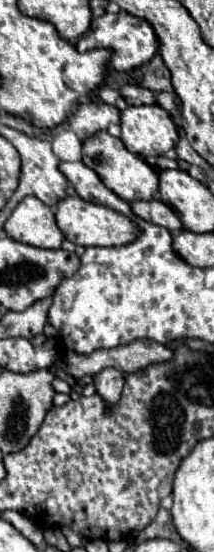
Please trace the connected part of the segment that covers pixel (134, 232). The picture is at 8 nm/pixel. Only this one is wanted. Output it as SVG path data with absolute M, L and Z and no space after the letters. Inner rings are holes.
M66 195L64 199L60 199L54 207L54 215L56 215L56 223L58 223L60 231L74 245L82 245L82 247L116 247L116 245L126 245L126 243L130 243L138 237L138 229L128 217L116 213L110 207L88 203L88 201L80 199L78 195L74 195L74 197Z

